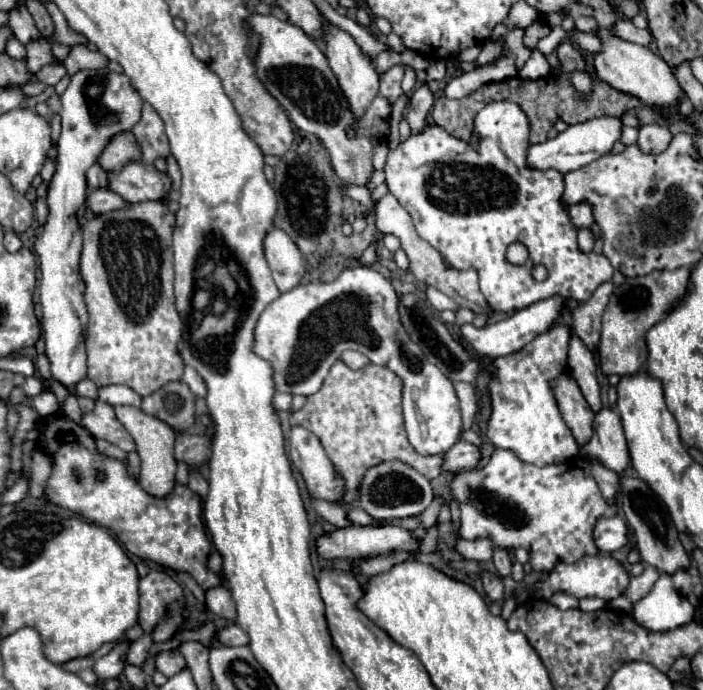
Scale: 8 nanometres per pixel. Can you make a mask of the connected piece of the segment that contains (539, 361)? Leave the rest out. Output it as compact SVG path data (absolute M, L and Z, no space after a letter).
M553 326L519 352L493 360L497 374L491 376L489 384L493 412L489 418L487 436L495 448L511 450L523 462L535 466L563 464L579 454L579 444L575 442L569 426L563 422L555 396L549 388L549 380L567 368L565 360L569 334L571 330L567 330L567 326Z

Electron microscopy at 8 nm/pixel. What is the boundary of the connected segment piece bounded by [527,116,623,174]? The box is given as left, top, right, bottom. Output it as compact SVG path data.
M601 116L601 118L591 118L579 124L569 126L565 132L557 134L553 140L545 140L541 144L533 144L527 154L527 162L531 168L547 170L555 168L561 174L567 174L571 170L577 170L579 166L591 164L595 158L601 158L603 154L611 152L613 144L621 138L623 132L623 122L619 116Z

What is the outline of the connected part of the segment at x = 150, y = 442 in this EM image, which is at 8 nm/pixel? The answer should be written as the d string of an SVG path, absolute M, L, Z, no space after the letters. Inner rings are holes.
M115 406L115 414L137 444L137 454L141 458L141 478L139 478L141 488L155 498L167 498L175 488L175 470L177 470L177 462L173 458L175 432L165 422L159 422L155 416L149 416L135 406Z

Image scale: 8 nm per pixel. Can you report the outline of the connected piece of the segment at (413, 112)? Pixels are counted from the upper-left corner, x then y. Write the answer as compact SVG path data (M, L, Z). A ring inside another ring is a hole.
M423 84L419 90L413 92L413 96L409 100L409 106L405 110L405 116L407 116L407 122L413 130L413 134L421 132L427 126L427 114L429 114L433 104L434 97L427 84Z

